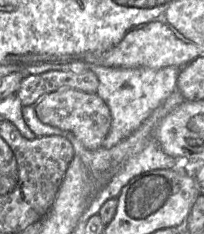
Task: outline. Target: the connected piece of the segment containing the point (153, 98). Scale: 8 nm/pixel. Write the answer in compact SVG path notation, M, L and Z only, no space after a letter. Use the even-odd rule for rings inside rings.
M90 65L90 71L98 77L97 95L107 104L111 113L111 127L102 146L110 149L127 138L176 90L179 67L161 69L147 67L115 68Z

